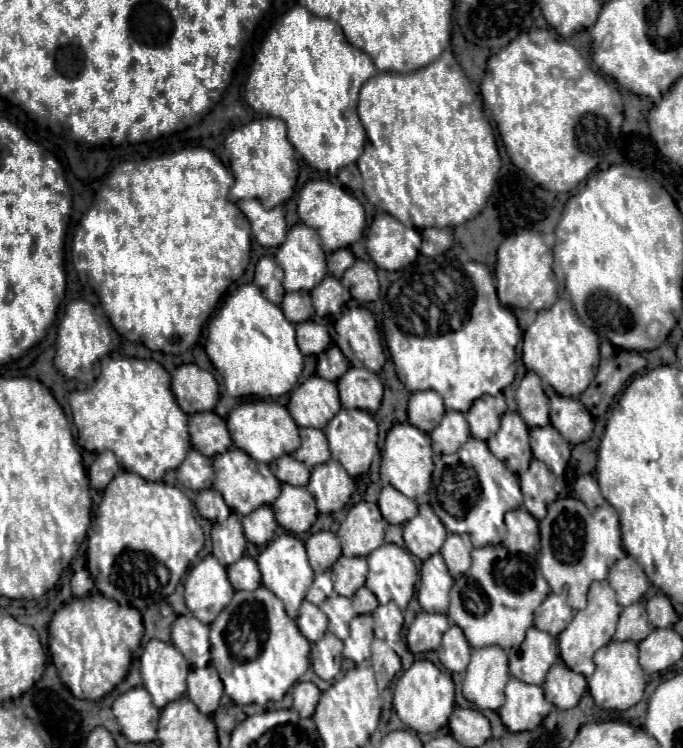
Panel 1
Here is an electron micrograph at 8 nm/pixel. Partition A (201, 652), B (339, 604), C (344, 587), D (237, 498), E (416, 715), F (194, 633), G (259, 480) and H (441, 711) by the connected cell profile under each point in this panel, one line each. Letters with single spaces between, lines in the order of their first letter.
A F
B
C
D G
E H

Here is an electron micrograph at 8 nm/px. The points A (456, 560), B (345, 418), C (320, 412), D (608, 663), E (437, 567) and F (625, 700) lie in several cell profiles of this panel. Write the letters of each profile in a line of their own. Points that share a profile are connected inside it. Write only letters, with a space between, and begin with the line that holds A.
A
B
C
D F
E

